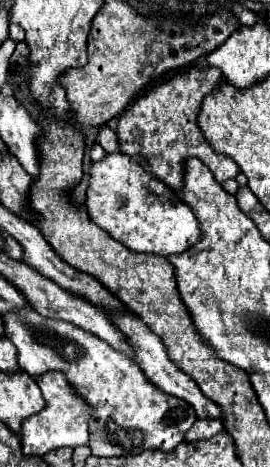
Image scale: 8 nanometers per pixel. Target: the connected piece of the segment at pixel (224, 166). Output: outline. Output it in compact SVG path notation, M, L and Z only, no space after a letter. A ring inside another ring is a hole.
M192 66L188 72L178 74L146 90L130 108L124 110L124 114L118 120L116 136L120 152L128 156L140 154L144 158L144 166L148 168L148 172L160 182L164 182L170 190L180 190L180 186L184 184L184 160L188 156L200 158L218 178L218 182L236 178L236 174L240 172L236 162L224 154L214 152L214 148L206 142L202 130L196 124L196 116L204 96L216 90L220 82L222 72L216 66L208 68Z

